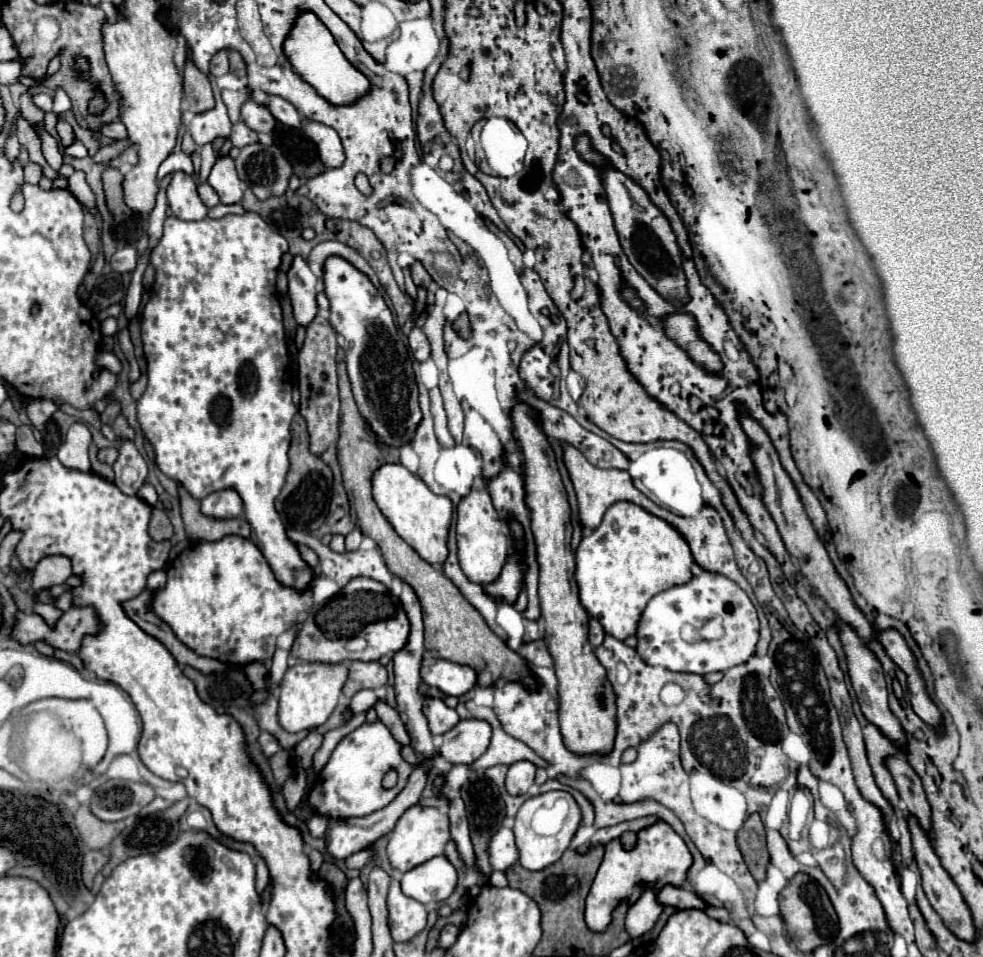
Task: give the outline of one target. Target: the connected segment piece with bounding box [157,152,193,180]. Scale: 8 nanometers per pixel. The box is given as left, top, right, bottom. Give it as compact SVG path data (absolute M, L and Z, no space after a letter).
M177 152L177 154L169 154L161 166L159 166L159 172L157 172L157 180L161 180L163 176L175 172L175 170L183 170L185 174L193 174L193 162L187 154L183 152Z

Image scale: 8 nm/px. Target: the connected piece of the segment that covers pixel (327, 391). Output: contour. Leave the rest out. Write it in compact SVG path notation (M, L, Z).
M315 316L307 326L305 342L299 350L299 412L307 422L311 436L311 452L323 454L339 438L339 388L337 388L337 334L323 316Z

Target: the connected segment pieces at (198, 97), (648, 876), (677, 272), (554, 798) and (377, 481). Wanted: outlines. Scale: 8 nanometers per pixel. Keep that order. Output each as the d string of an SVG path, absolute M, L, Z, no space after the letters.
M187 50L187 58L185 58L183 76L185 76L185 98L189 102L191 112L205 112L209 108L213 108L215 100L213 100L213 92L211 92L211 82L193 64L193 58L191 58L189 50Z
M661 820L649 828L639 830L637 842L631 850L625 850L619 838L611 840L605 846L603 862L597 870L597 876L593 880L593 886L585 902L587 928L593 932L605 932L607 926L611 924L613 910L623 900L629 900L629 904L635 904L635 900L639 900L639 896L645 890L659 892L663 886L677 886L677 888L683 886L691 864L693 864L693 856L685 846L685 842L675 834L675 830L667 822L661 822Z
M607 168L603 172L603 184L621 246L633 268L647 280L647 284L655 292L659 292L659 296L665 296L665 300L687 304L689 292L687 292L685 272L681 266L683 258L665 214L649 200L647 192L639 184L635 184L631 178L627 178L625 174L613 168Z
M551 790L533 798L527 798L515 816L515 840L519 848L519 864L527 870L543 870L557 862L569 848L577 828L581 824L581 810L575 798L565 790Z
M385 464L373 474L373 498L381 514L391 522L395 532L429 564L441 566L449 556L447 538L453 514L453 502L447 496L433 494L425 482L413 476L403 464Z

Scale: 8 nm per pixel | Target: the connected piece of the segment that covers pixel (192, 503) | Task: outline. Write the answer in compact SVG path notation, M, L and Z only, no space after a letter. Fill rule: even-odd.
M177 484L177 488L179 488L179 500L181 500L181 516L183 516L189 538L211 540L211 542L221 540L227 534L239 534L239 536L249 538L251 528L245 516L233 518L233 520L213 520L213 516L201 514L199 500L189 496L189 492L185 492L181 484Z

